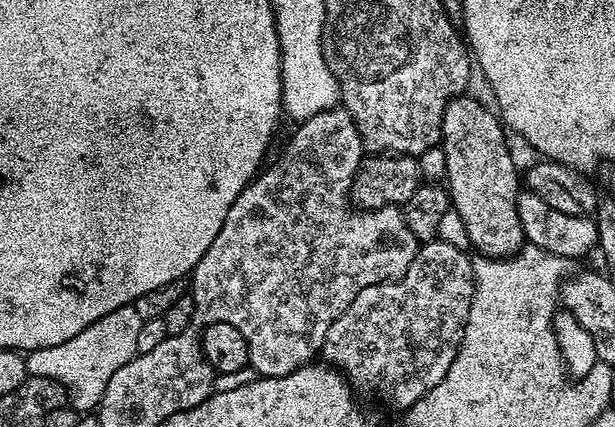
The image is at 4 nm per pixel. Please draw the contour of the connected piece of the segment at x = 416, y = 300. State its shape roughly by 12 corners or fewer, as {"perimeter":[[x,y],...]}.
{"perimeter":[[428,239],[358,291],[322,357],[406,411],[448,373],[470,257]]}

